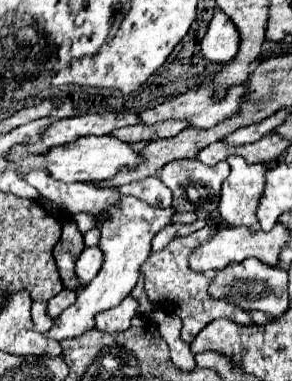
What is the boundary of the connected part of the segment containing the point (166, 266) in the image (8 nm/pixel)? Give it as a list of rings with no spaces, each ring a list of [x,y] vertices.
[[[207,225],[203,227],[201,231],[189,235],[189,237],[175,237],[163,251],[159,253],[153,253],[147,263],[143,263],[141,267],[141,273],[145,277],[145,293],[147,293],[147,299],[151,303],[161,303],[161,305],[167,305],[165,309],[173,311],[175,315],[181,317],[183,321],[183,331],[181,331],[181,337],[185,341],[193,341],[195,335],[207,325],[211,323],[213,319],[229,319],[233,323],[239,323],[239,325],[253,325],[253,319],[247,311],[227,303],[227,301],[221,301],[221,299],[211,299],[209,295],[209,285],[211,285],[211,279],[203,273],[197,273],[197,271],[191,271],[187,259],[191,255],[191,251],[195,251],[195,247],[199,247],[199,243],[205,243],[207,239],[211,239],[215,231]]]

